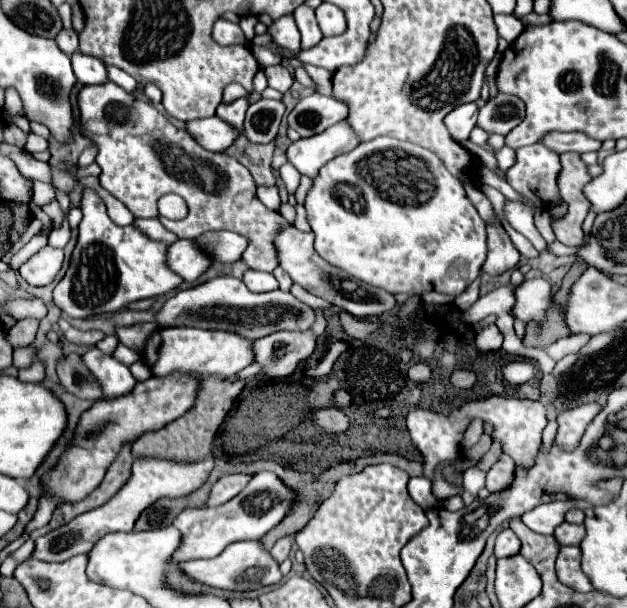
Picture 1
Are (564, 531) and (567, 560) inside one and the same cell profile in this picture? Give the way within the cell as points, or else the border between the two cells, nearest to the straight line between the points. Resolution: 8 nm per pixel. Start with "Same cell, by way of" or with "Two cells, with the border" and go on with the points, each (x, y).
Two cells, with the border (561, 547), (580, 547)

